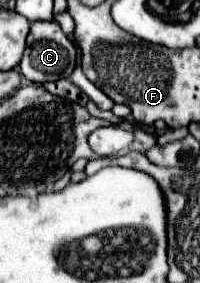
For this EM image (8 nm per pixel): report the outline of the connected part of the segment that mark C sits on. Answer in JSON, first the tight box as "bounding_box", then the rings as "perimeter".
{"bounding_box":[21,21,77,83],"perimeter":[[[35,21],[31,23],[31,31],[27,37],[27,49],[21,59],[21,73],[33,83],[47,83],[69,77],[75,69],[77,49],[73,41],[61,31],[59,23],[55,21]]]}

